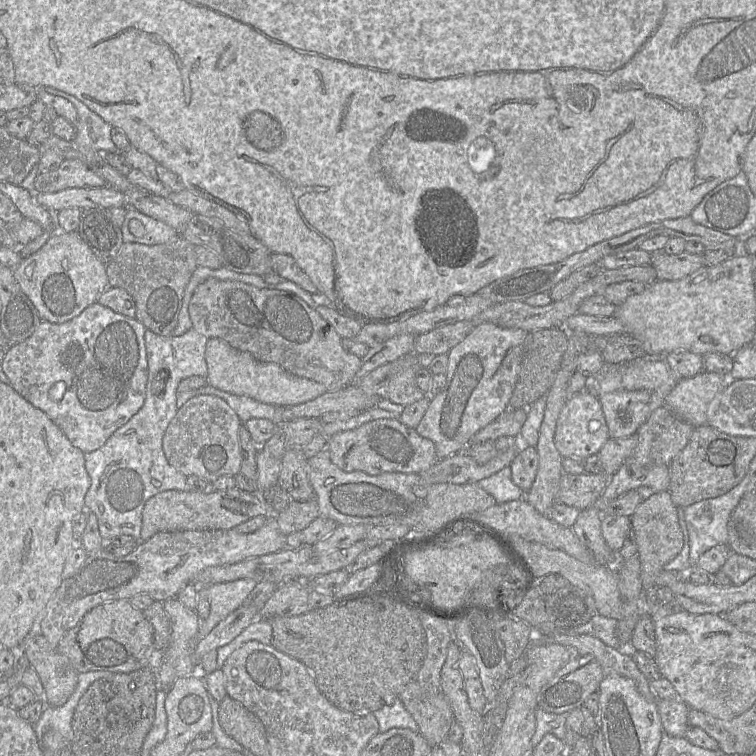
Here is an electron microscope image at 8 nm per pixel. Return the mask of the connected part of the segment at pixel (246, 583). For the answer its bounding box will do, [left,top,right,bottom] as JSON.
[197,578,257,642]

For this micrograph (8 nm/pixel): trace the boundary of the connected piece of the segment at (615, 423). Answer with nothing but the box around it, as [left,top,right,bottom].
[598,390,665,438]

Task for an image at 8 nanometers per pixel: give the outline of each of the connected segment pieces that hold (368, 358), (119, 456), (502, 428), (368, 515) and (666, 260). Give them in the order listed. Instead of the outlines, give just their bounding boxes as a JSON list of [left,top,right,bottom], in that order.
[[352,334,415,384],[85,328,208,540],[470,408,528,444],[308,448,496,535],[650,249,705,280]]

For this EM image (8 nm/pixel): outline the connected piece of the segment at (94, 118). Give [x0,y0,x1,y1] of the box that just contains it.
[43,86,119,154]

